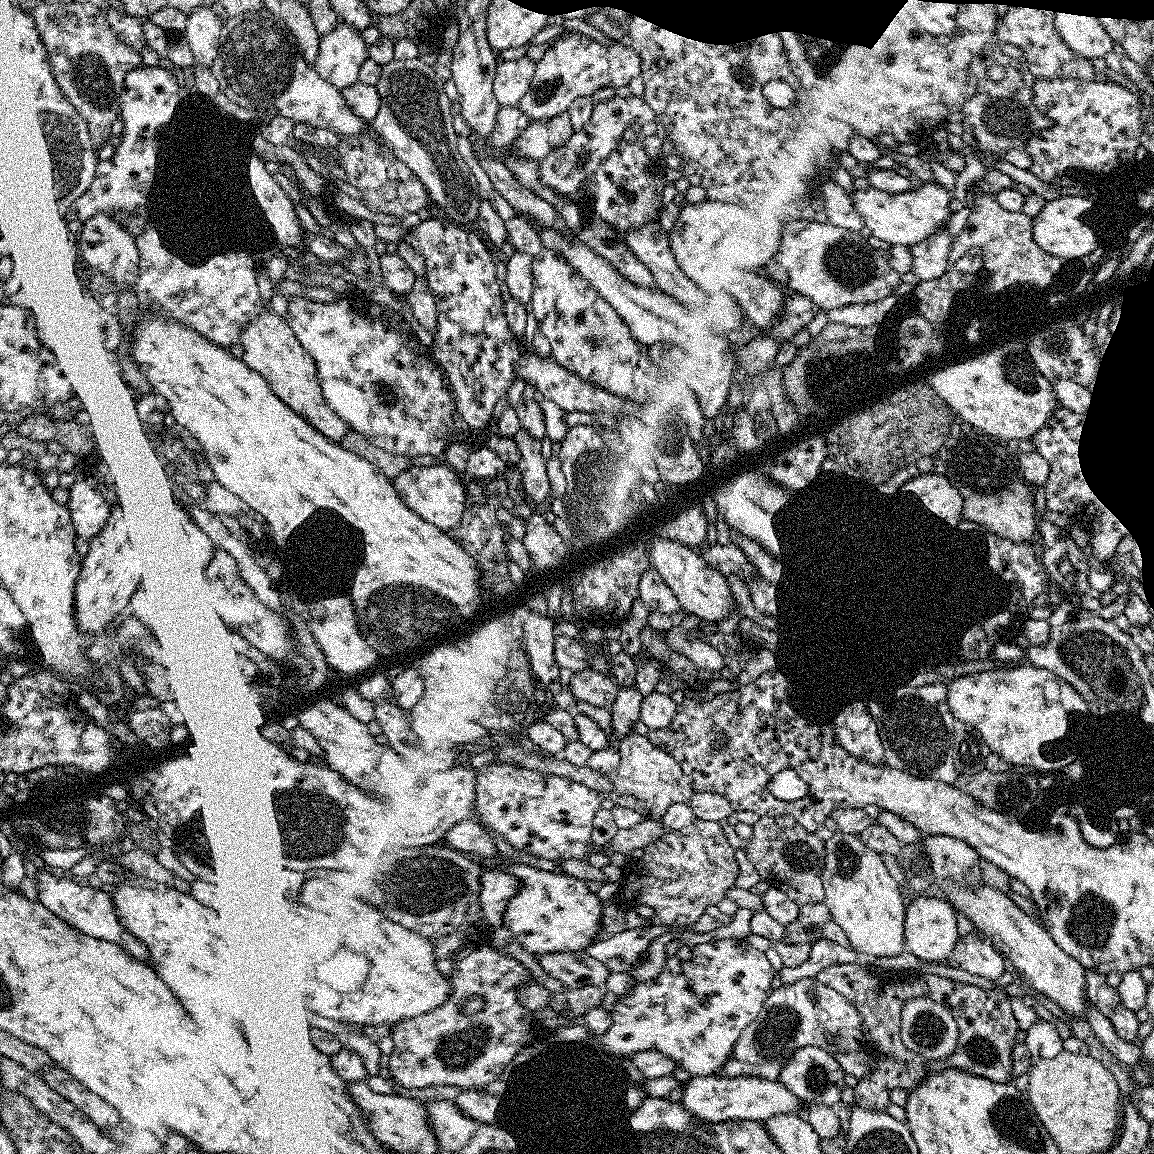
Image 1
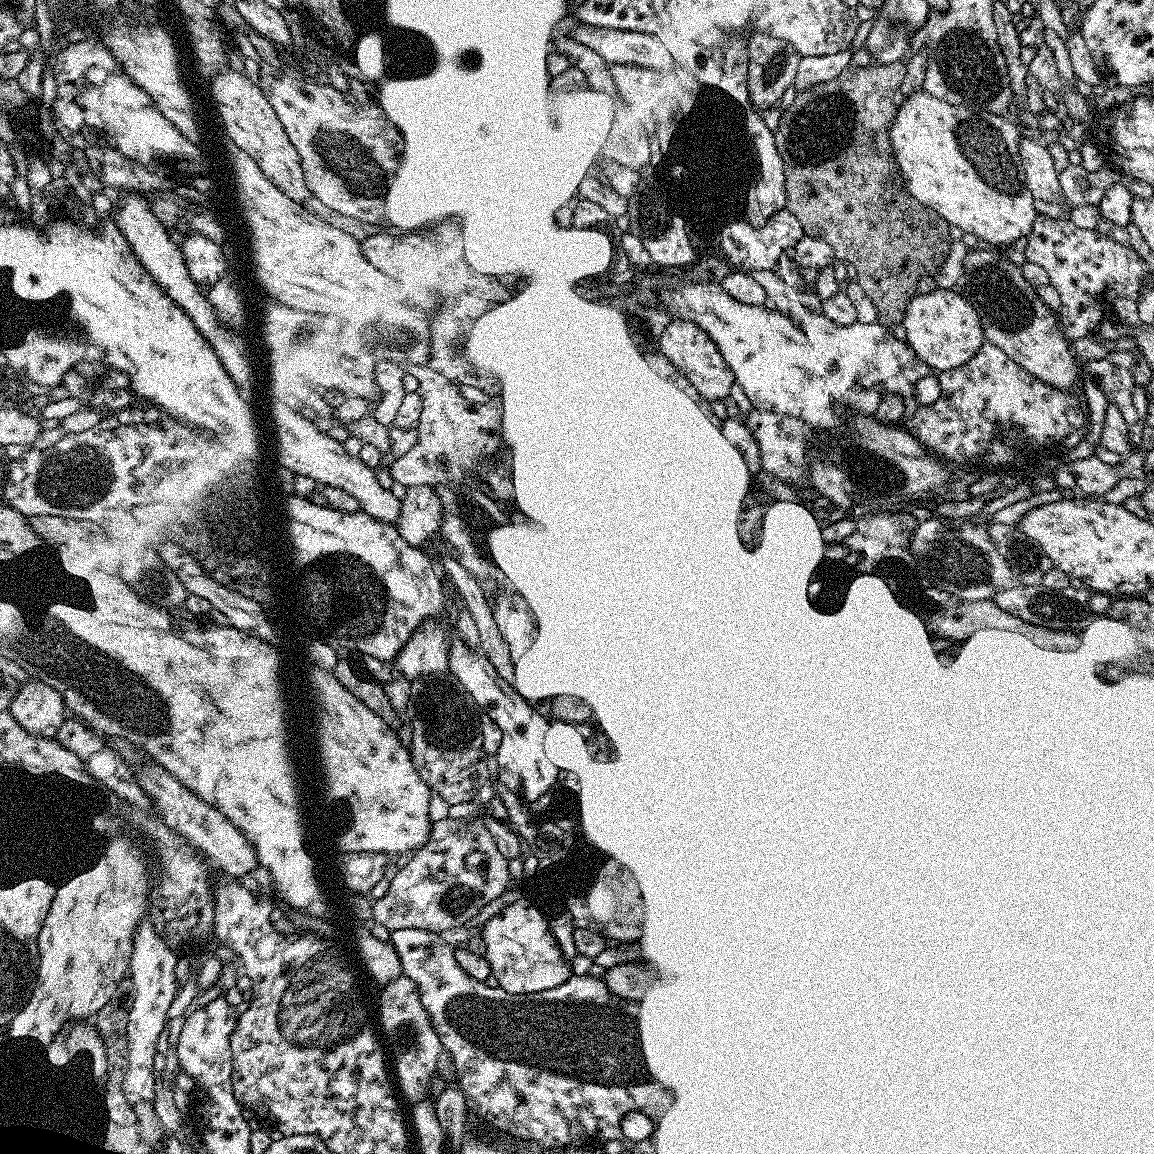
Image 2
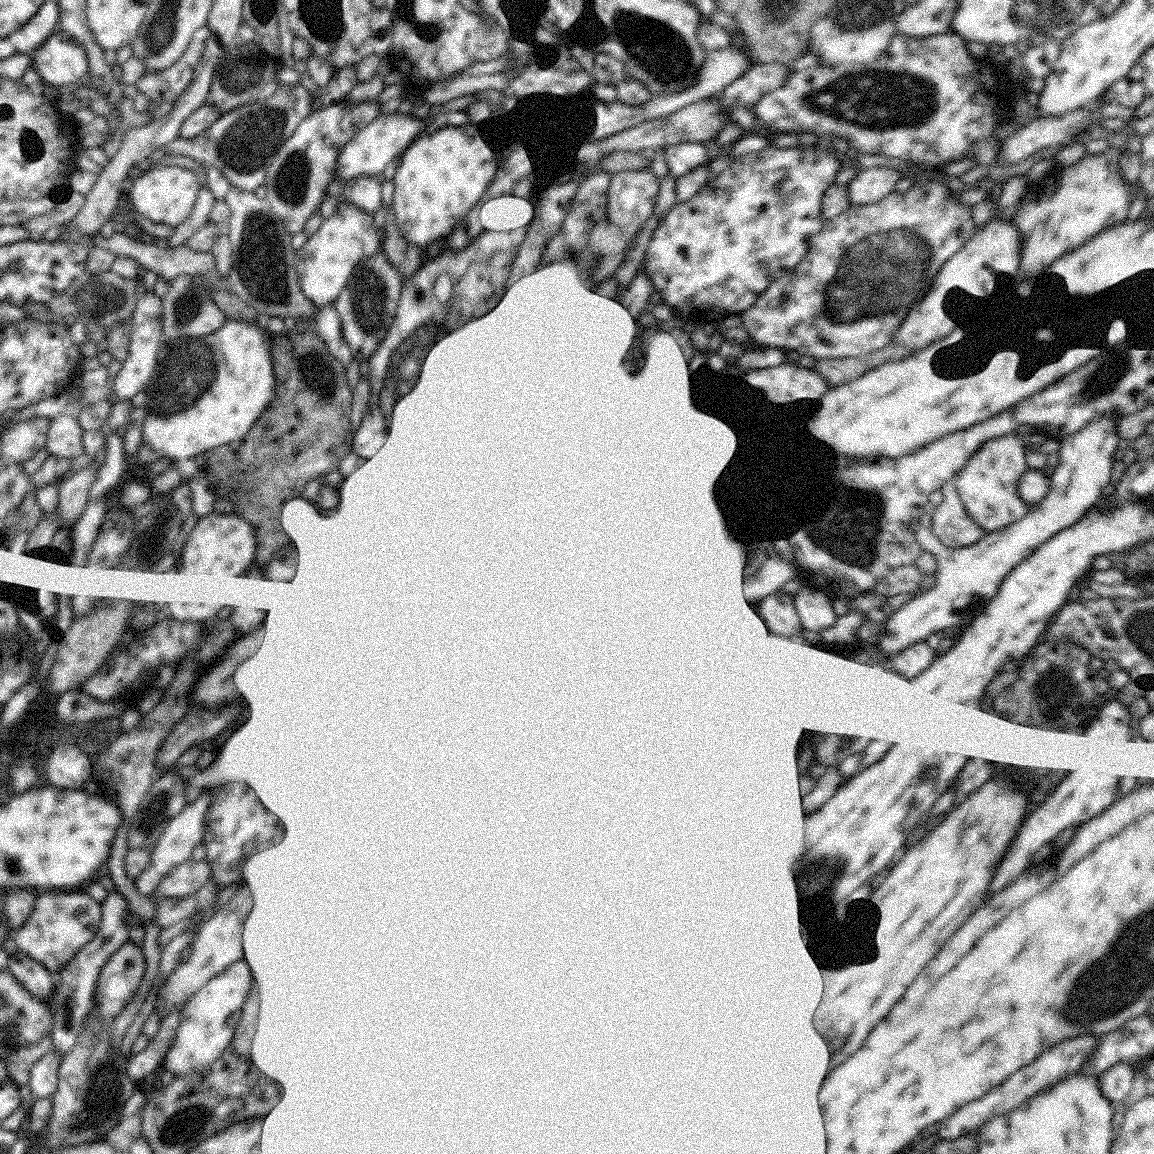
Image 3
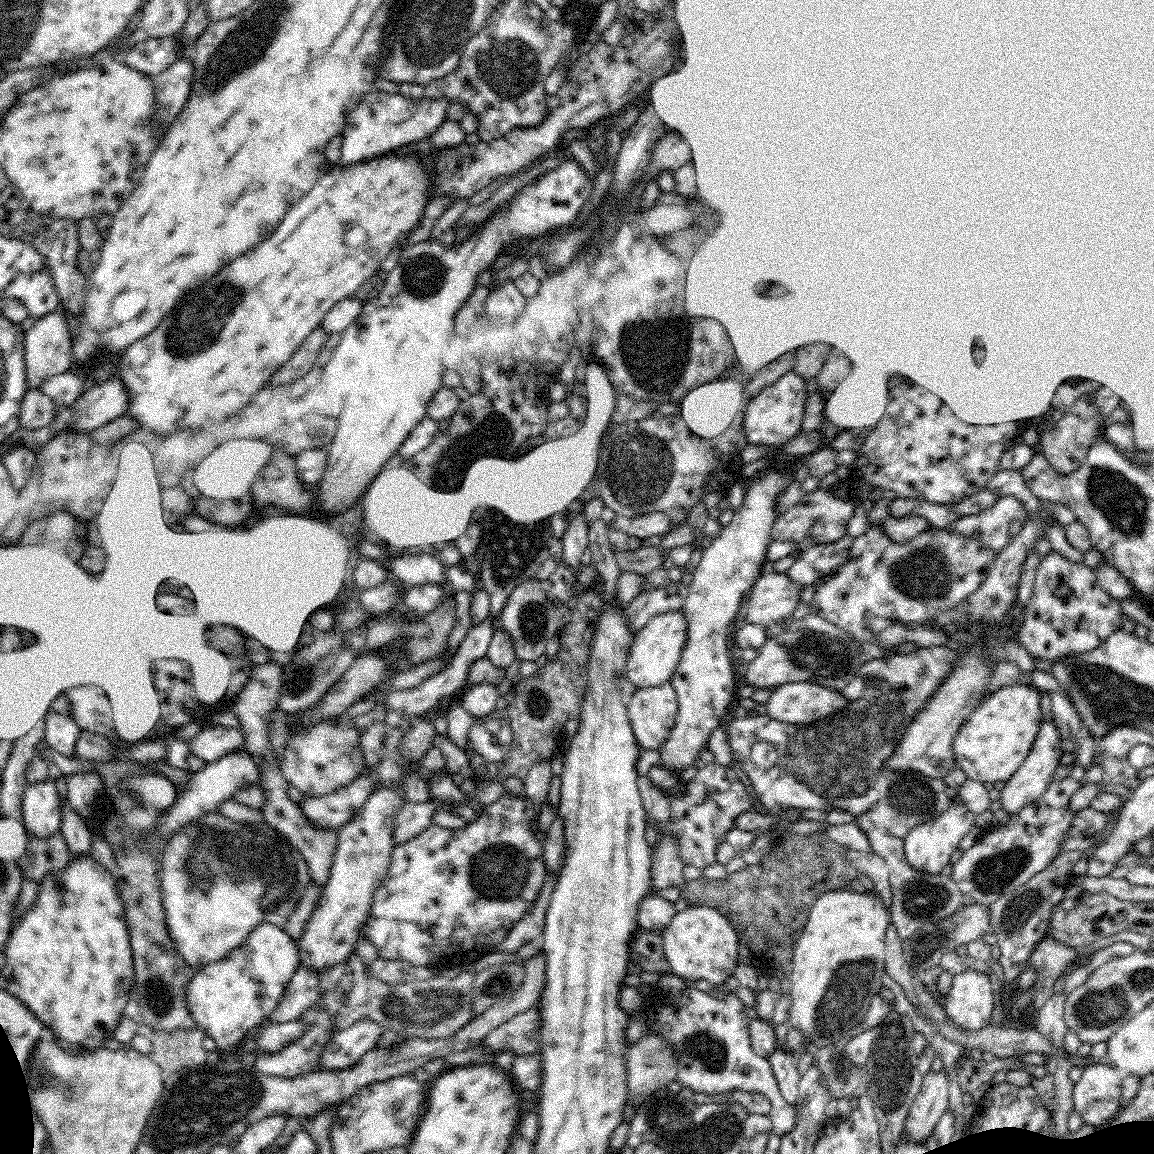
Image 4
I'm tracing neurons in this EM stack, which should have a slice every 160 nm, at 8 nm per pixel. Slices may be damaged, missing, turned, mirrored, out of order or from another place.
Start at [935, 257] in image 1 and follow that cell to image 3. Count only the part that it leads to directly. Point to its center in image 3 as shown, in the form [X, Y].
[298, 178]

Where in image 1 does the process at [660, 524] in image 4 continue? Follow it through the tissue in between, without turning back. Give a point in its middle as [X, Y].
[536, 635]

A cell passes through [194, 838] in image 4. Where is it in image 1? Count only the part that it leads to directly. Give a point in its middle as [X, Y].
[860, 896]

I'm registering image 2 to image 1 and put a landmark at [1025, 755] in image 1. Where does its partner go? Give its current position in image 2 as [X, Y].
[1091, 579]

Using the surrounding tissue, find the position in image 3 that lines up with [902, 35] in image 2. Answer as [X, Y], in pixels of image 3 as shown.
[256, 275]

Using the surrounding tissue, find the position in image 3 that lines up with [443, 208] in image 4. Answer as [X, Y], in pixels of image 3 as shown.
[1015, 687]

